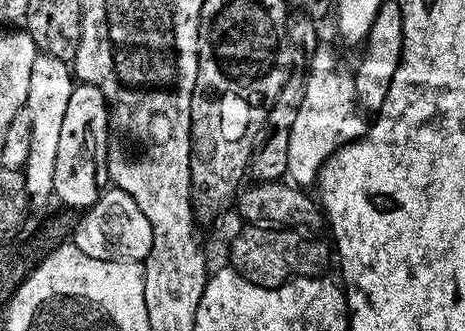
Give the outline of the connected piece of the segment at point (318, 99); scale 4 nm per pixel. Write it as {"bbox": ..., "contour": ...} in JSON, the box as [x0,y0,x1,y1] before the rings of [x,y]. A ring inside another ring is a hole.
{"bbox":[287,67,369,179],"contour":[[[320,67],[314,70],[309,76],[307,75],[307,77],[305,78],[305,82],[306,82],[306,85],[305,85],[304,98],[302,98],[302,104],[298,109],[298,113],[290,129],[290,139],[288,141],[287,169],[288,169],[289,176],[294,179],[300,179],[296,177],[302,176],[305,173],[305,171],[308,171],[308,170],[312,171],[312,173],[317,172],[319,170],[320,164],[323,164],[323,161],[326,158],[328,158],[329,154],[335,153],[336,150],[341,145],[348,145],[352,141],[360,140],[360,138],[363,137],[365,133],[367,133],[368,127],[369,127],[369,122],[367,120],[364,121],[365,114],[362,112],[360,106],[356,104],[356,78],[355,76],[353,76],[351,72],[349,72],[349,70],[347,73],[347,71],[344,69],[336,70],[332,67]]]}

